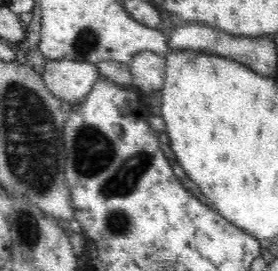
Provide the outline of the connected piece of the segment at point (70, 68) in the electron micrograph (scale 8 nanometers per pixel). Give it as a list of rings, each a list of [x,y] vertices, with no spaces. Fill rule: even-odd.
[[[58,59],[47,61],[42,77],[46,87],[56,97],[74,104],[86,99],[100,75],[99,69],[93,63]]]

